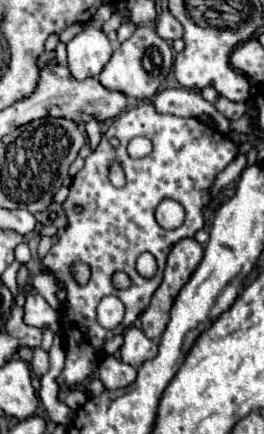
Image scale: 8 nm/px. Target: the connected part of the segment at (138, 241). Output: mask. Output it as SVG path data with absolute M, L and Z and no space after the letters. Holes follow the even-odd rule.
M144 102L114 118L110 128L102 134L102 142L98 144L98 148L86 158L86 166L74 176L70 194L62 204L68 218L68 226L60 234L58 244L54 244L42 260L42 264L66 288L62 316L66 366L58 376L58 384L74 386L92 376L98 370L102 356L106 356L104 344L116 334L122 334L148 308L152 294L162 284L162 274L170 248L180 238L194 236L204 226L202 208L204 202L210 200L210 188L216 176L236 158L236 154L238 150L232 140L220 134L216 128L206 126L198 118L186 120L170 114L158 114L150 102ZM112 136L120 140L120 148L116 150L108 144L108 138ZM134 136L148 136L154 144L154 152L142 160L132 160L126 152L126 146ZM114 162L118 162L126 174L126 186L122 188L112 186L108 178L108 168ZM164 198L180 202L186 210L186 220L176 230L164 230L154 218L156 206ZM74 204L80 204L84 212L72 212ZM142 252L152 252L158 260L158 272L152 280L142 278L134 268L134 260ZM74 260L86 262L92 270L92 278L84 288L72 286L70 266ZM116 270L124 270L130 274L132 286L128 290L110 288L110 278ZM104 296L118 296L126 306L126 316L116 330L100 328L100 324L96 326L96 306Z

